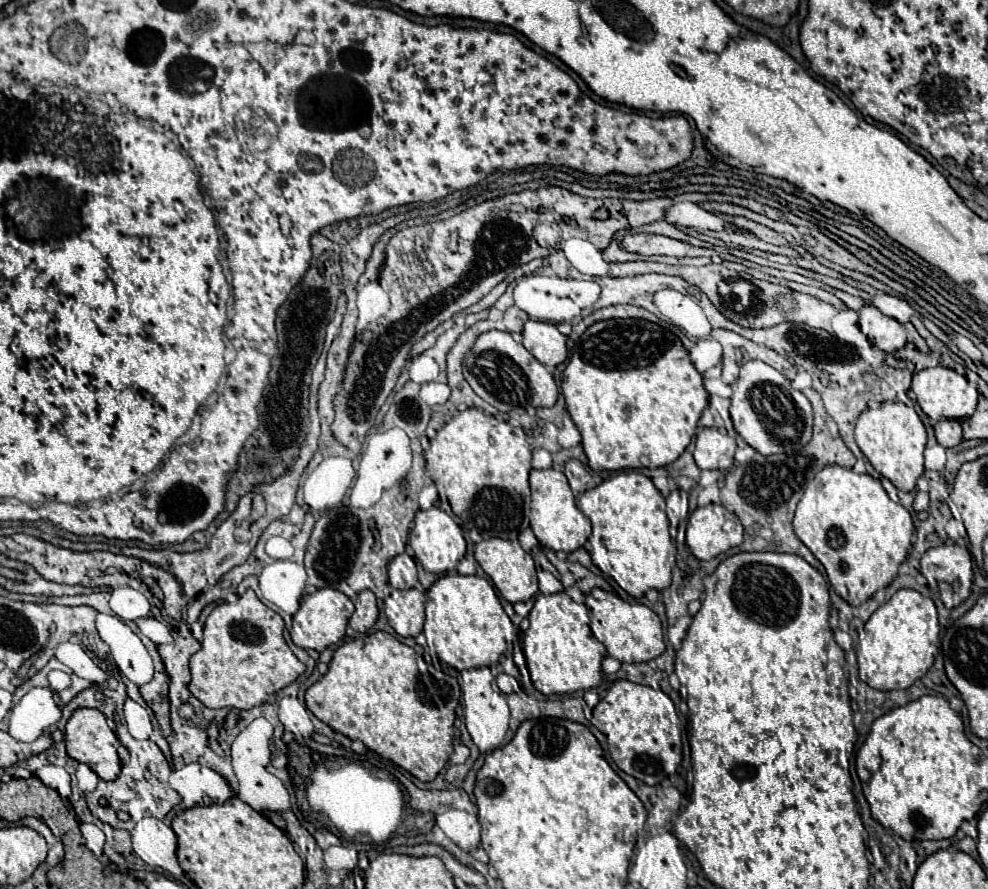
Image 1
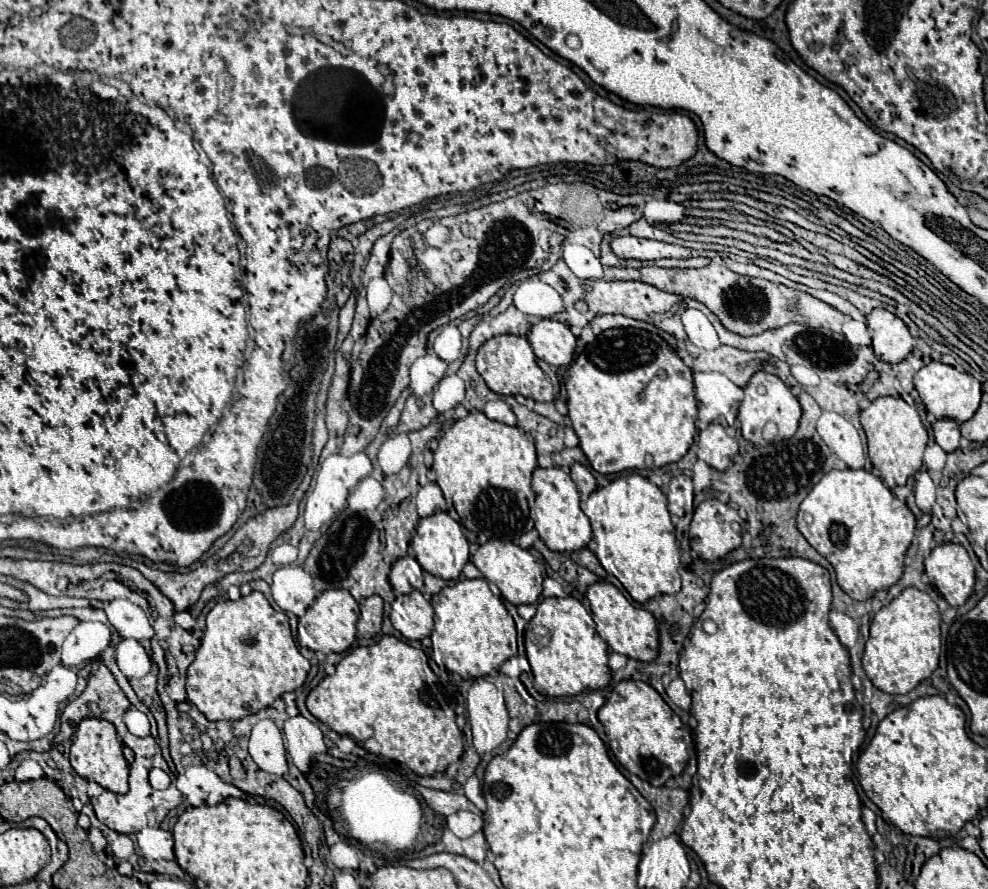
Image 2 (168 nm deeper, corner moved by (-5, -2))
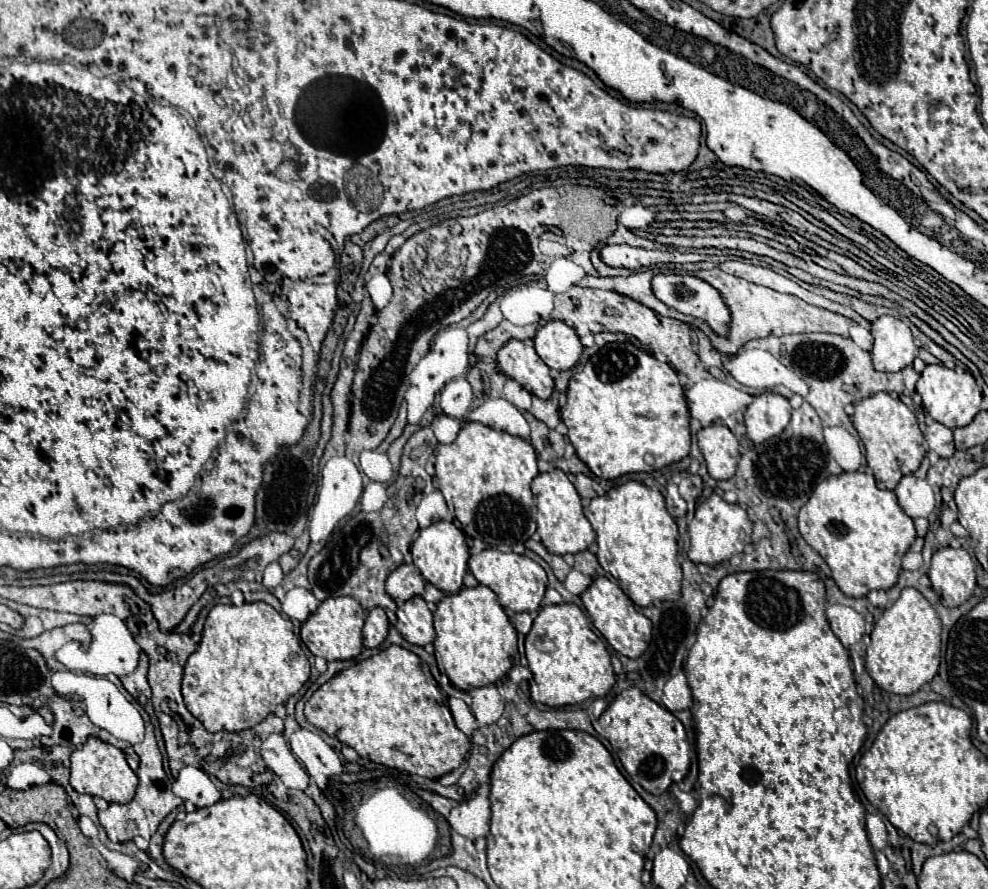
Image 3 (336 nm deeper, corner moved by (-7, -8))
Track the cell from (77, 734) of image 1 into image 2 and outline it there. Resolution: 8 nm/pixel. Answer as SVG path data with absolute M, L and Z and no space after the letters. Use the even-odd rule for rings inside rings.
M84 718L78 724L74 732L74 740L72 740L70 764L80 776L84 776L86 780L98 782L106 790L112 790L116 794L128 792L128 764L122 756L122 742L114 724L110 724L108 720Z

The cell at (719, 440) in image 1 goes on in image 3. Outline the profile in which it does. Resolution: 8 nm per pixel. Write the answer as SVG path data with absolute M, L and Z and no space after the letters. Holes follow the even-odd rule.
M712 424L698 432L698 446L706 460L708 474L714 480L728 480L736 472L740 460L740 442L728 426Z

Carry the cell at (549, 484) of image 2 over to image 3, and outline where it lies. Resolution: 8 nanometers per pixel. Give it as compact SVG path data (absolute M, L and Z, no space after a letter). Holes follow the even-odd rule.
M554 468L552 472L538 474L532 480L532 494L536 498L536 523L537 534L542 538L542 544L550 554L578 554L582 550L588 550L588 546L596 540L596 534L582 514L582 502L574 488L574 484L568 480L568 476Z

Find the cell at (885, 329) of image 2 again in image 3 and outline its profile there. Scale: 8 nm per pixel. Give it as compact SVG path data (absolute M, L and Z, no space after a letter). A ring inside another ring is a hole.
M880 316L874 320L872 336L872 362L876 370L900 372L918 356L918 346L914 344L910 328L894 316Z

